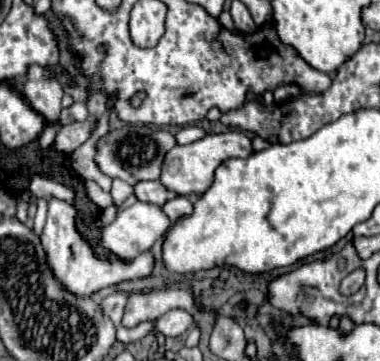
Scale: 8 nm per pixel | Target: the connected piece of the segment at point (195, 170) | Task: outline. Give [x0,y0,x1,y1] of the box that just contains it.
[159,131,253,195]

